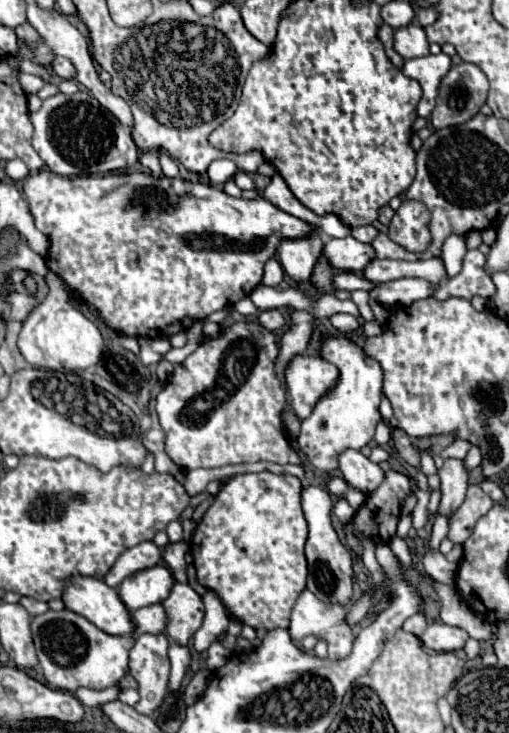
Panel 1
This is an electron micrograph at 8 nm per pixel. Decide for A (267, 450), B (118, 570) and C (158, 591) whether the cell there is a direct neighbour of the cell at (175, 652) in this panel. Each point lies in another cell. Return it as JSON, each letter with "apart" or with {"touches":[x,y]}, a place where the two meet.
{"A":"apart","B":"apart","C":"apart"}

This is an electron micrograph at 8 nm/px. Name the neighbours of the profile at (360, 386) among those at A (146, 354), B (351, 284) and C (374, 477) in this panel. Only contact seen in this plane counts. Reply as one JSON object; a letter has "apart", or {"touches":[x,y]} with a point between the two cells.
{"A":"apart","B":"apart","C":{"touches":[341,453]}}

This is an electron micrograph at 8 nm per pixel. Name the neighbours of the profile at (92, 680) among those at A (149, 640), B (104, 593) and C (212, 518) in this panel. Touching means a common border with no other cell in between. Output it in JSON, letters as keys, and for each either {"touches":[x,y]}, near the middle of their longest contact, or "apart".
{"A":{"touches":[128,655]},"B":{"touches":[96,625]},"C":"apart"}

